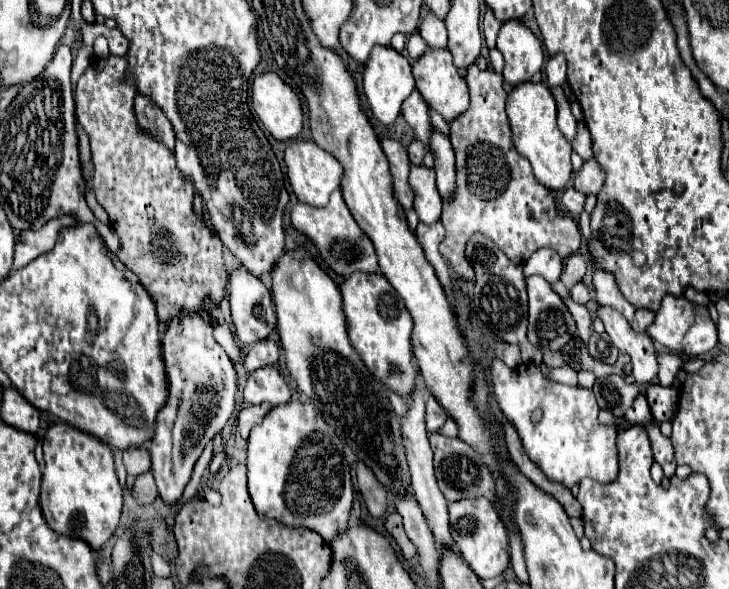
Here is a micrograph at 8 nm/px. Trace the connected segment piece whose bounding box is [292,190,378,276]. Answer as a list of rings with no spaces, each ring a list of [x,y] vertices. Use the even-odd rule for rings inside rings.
[[[336,190],[336,194],[332,194],[328,206],[324,206],[324,208],[312,208],[308,204],[298,202],[292,208],[292,224],[296,230],[304,232],[316,244],[320,258],[338,274],[348,276],[358,270],[360,272],[378,272],[378,260],[376,260],[374,246],[372,246],[370,238],[362,232],[362,228],[356,224],[356,220],[352,218],[340,190]]]

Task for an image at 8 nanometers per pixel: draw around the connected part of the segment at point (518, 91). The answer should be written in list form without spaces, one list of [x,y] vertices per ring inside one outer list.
[[[524,82],[524,86],[516,86],[508,94],[506,110],[512,122],[516,150],[520,150],[520,154],[530,160],[536,180],[544,184],[548,190],[564,190],[572,176],[572,162],[570,162],[572,146],[566,142],[564,134],[558,130],[558,124],[556,124],[558,110],[548,86],[534,84],[534,82]]]

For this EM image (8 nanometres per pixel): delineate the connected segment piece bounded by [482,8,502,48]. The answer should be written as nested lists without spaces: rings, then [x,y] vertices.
[[[488,8],[486,14],[484,14],[484,20],[482,20],[482,30],[484,30],[484,38],[486,38],[488,48],[494,48],[494,44],[496,44],[496,34],[498,34],[500,26],[502,26],[502,22],[500,22],[500,20],[492,14],[492,10]]]

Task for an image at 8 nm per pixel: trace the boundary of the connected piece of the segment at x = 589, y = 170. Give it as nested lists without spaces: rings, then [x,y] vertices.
[[[596,160],[584,162],[582,170],[574,176],[574,188],[584,196],[588,194],[598,196],[602,186],[604,186],[604,170],[600,168],[600,164]]]

